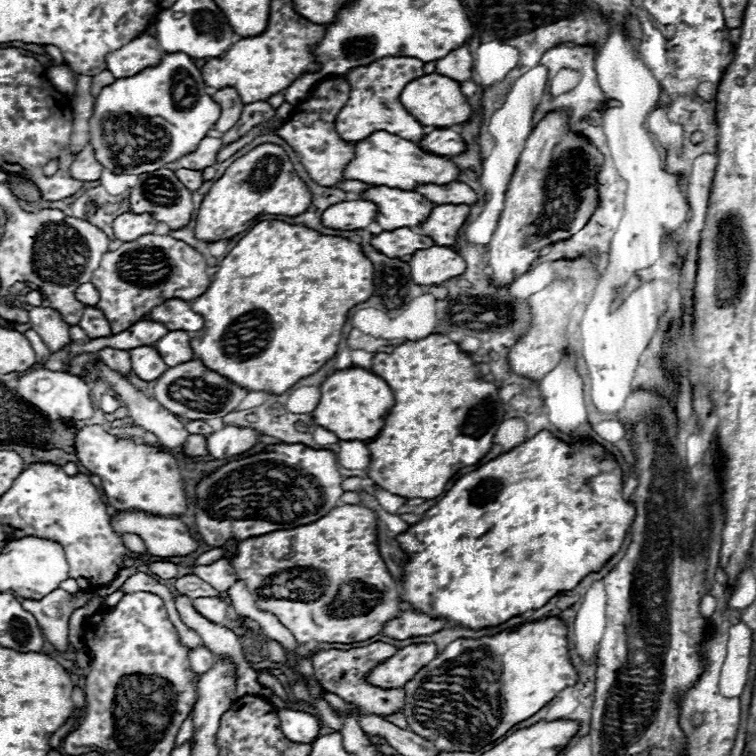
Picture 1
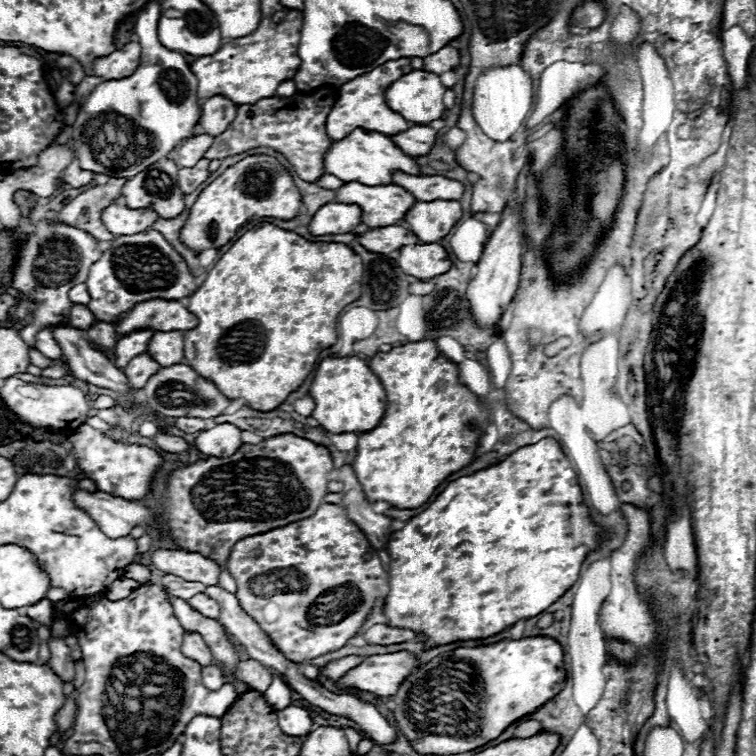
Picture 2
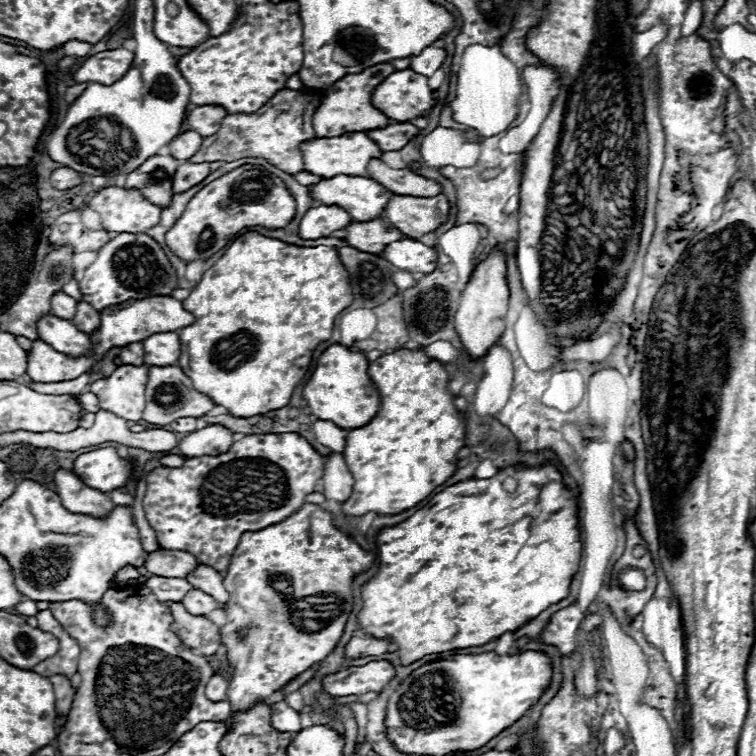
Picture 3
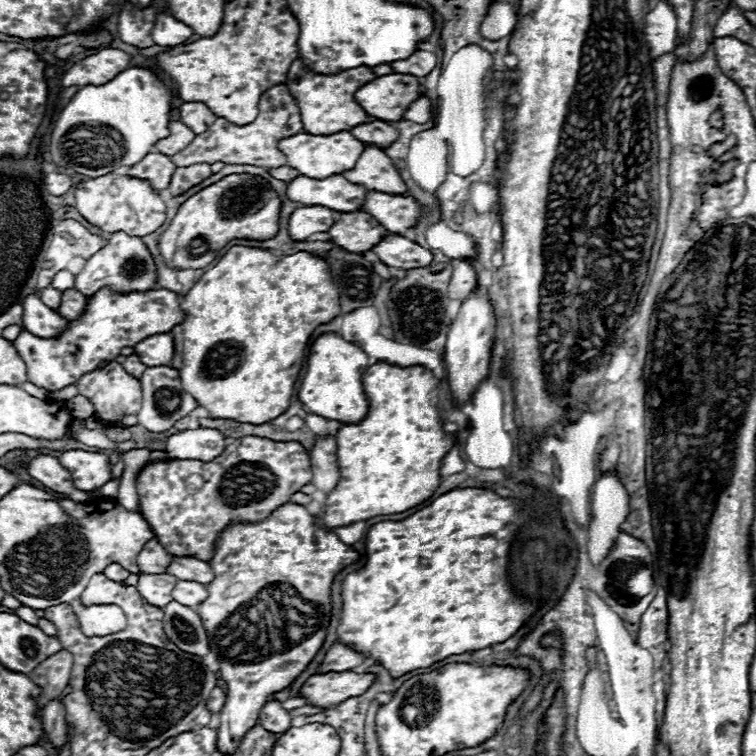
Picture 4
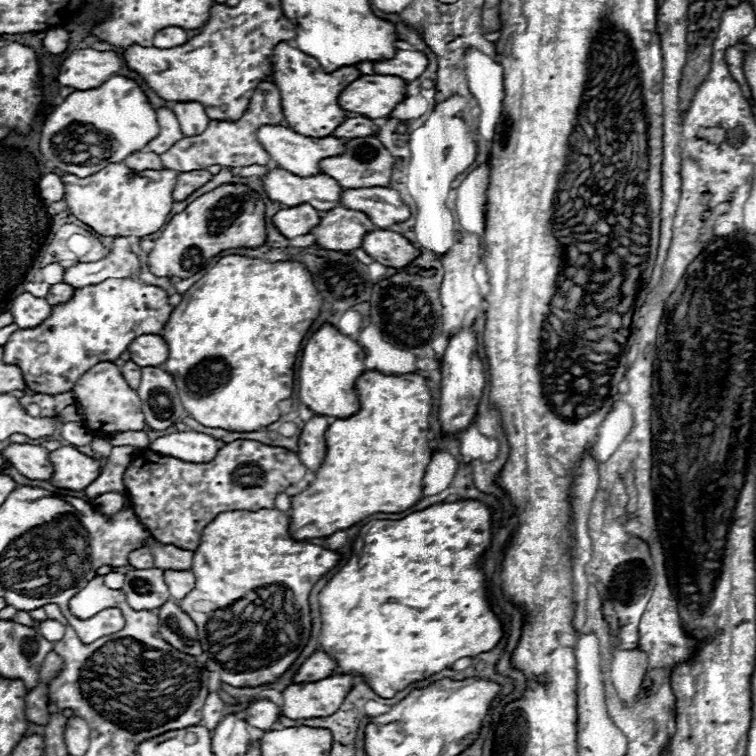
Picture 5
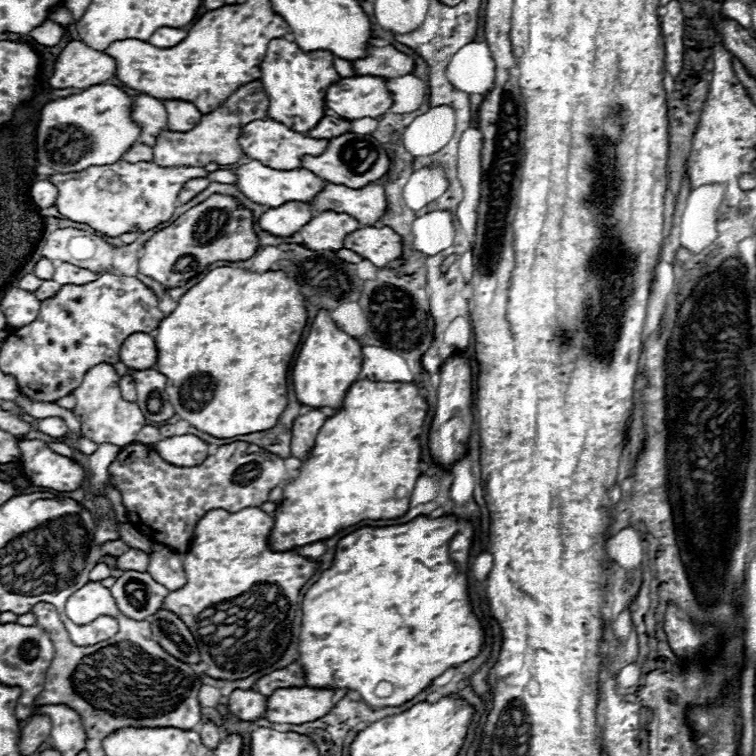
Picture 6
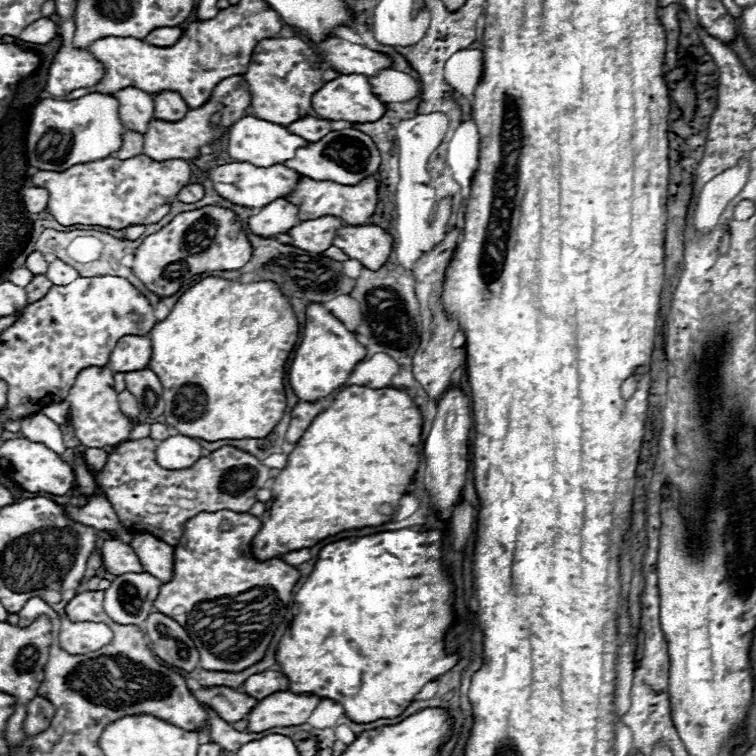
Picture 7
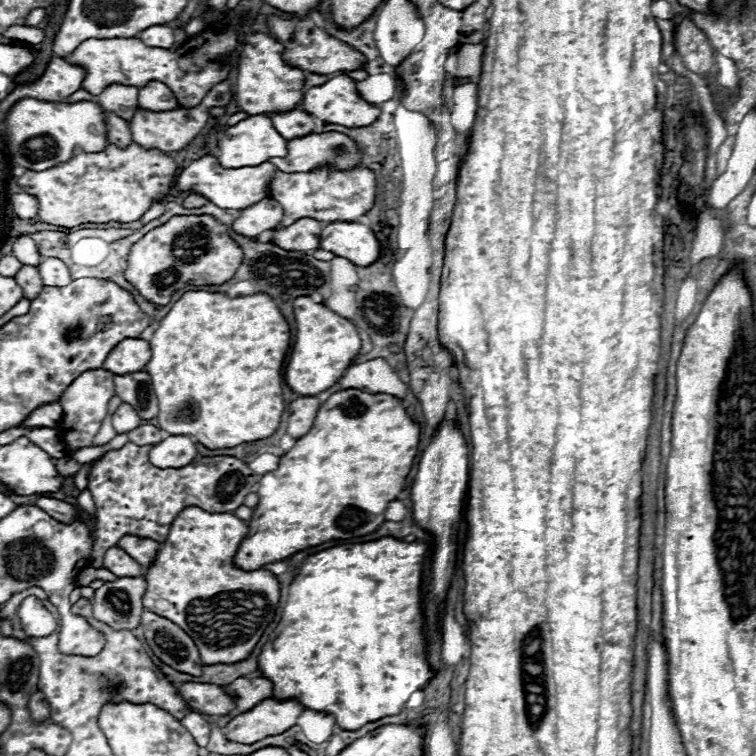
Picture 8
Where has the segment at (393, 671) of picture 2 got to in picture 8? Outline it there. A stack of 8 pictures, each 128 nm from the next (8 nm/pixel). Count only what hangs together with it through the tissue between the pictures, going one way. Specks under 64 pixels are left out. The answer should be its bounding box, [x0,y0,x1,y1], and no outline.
[226,698,306,744]

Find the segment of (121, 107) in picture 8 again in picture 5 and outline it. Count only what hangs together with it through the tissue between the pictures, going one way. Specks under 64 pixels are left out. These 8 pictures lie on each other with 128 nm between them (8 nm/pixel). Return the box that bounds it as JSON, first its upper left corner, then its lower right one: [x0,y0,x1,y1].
[148,108,184,154]

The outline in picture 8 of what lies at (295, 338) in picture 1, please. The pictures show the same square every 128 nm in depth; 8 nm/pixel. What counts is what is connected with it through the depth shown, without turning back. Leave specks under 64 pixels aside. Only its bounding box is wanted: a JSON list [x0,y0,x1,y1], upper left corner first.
[144,290,290,450]

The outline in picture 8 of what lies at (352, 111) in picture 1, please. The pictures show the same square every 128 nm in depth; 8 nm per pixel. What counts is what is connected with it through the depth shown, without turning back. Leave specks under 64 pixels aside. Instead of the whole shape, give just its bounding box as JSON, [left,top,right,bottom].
[234,34,306,116]

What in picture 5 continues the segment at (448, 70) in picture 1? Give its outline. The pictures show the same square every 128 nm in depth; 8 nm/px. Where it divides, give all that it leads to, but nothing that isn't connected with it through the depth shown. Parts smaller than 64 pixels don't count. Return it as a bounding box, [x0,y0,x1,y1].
[374,50,428,80]

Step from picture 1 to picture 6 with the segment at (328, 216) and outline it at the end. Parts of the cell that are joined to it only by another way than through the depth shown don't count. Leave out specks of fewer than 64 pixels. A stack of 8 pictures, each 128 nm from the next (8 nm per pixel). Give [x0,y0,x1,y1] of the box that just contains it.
[258,202,312,238]

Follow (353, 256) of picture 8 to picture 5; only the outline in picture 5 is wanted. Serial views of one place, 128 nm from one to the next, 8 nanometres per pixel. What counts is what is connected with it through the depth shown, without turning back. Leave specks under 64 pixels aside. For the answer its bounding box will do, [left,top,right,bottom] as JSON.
[362,230,420,268]

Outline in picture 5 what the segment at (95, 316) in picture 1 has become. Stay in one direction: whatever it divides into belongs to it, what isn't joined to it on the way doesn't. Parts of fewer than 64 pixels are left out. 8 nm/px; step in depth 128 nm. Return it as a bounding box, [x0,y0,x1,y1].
[26,282,50,298]

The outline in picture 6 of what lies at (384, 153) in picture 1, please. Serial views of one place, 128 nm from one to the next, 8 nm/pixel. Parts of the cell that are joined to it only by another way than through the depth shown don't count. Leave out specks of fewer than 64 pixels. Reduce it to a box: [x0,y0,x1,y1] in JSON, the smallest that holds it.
[238,120,328,170]

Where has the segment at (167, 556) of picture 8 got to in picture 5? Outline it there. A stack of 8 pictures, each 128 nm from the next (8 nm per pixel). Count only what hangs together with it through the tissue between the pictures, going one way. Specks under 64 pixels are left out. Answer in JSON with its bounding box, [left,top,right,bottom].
[178,508,342,688]

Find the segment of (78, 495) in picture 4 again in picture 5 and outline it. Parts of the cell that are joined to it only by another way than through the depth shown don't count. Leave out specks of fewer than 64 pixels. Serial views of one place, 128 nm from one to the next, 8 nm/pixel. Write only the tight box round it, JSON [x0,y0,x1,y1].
[2,444,52,480]

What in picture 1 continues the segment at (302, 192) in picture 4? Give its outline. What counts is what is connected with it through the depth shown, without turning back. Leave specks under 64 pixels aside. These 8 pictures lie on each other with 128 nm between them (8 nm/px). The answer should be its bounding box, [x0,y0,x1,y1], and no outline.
[362,186,436,230]

